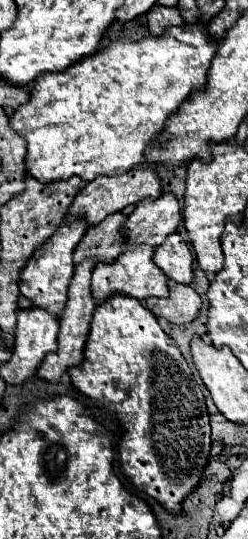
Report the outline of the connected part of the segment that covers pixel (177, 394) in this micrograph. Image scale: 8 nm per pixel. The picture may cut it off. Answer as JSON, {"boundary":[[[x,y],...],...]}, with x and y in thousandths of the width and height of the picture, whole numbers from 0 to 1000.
{"boundary":[[[448,545],[383,568],[335,668],[327,675],[278,683],[278,698],[302,720],[456,761],[496,783],[504,805],[480,824],[480,853],[504,883],[528,887],[560,909],[641,928],[681,950],[722,950],[722,928],[738,928],[738,920],[802,898],[802,876],[819,876],[819,861],[835,861],[835,839],[851,835],[851,794],[819,727],[794,727],[762,675],[673,616],[641,605],[633,590],[552,553],[512,545]]]}

